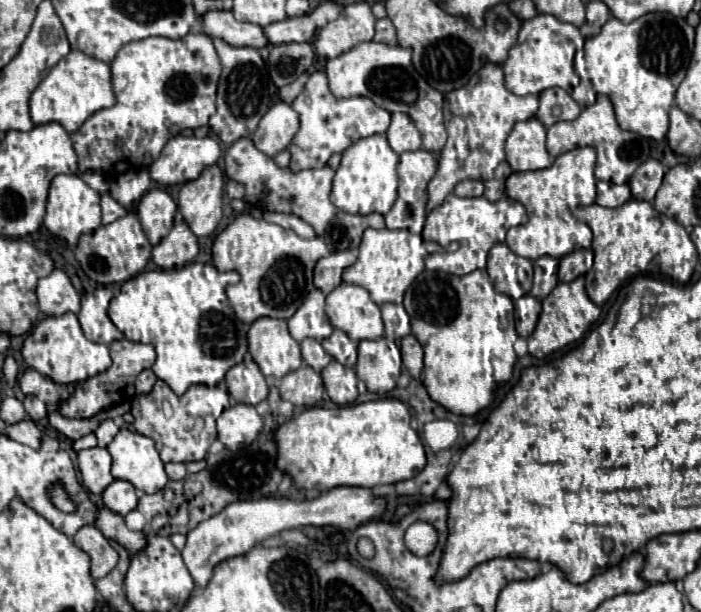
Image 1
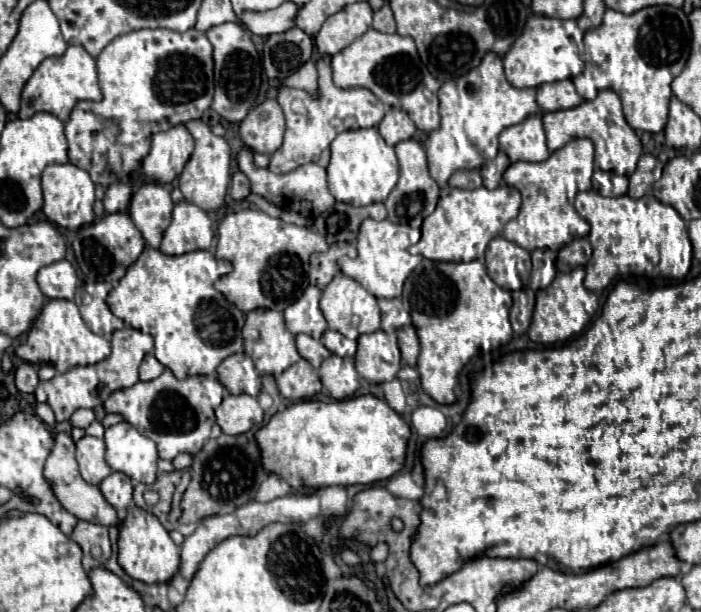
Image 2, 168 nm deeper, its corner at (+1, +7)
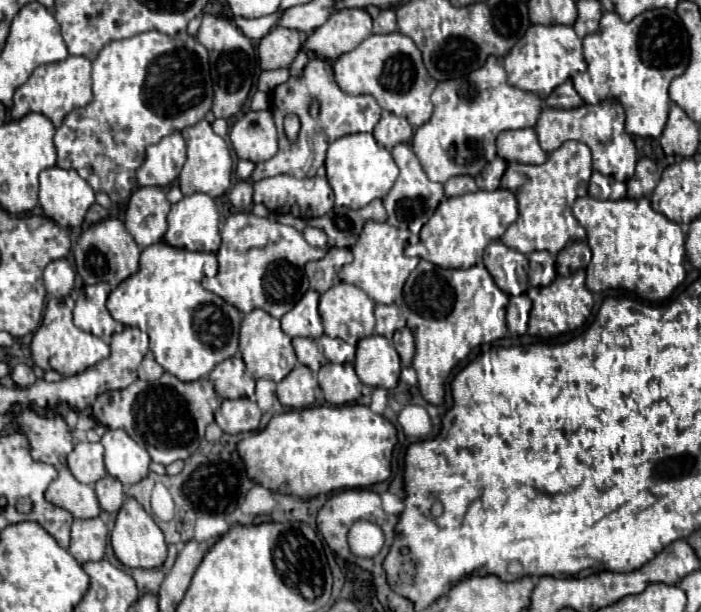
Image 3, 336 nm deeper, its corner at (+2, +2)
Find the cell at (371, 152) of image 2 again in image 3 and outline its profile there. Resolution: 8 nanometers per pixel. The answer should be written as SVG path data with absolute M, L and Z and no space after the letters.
M371 133L345 135L333 141L327 149L327 181L335 193L335 205L345 205L349 209L361 209L373 199L383 199L399 177L399 167L395 165L391 153L375 141Z

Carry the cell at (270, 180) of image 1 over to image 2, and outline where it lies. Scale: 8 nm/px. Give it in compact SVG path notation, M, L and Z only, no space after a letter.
M242 148L242 152L238 154L238 166L248 176L250 184L252 184L252 192L266 198L268 202L280 206L282 210L294 210L306 218L316 218L322 212L326 212L328 208L332 208L332 204L334 204L334 196L330 194L328 184L326 184L326 170L318 164L304 164L286 174L272 174L272 172L268 172L268 168L256 168L256 164L252 160L252 150Z

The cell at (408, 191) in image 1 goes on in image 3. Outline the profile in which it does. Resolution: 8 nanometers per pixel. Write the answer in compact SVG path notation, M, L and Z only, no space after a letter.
M401 143L393 149L393 159L399 167L399 179L395 181L393 189L387 193L387 197L383 199L383 205L387 209L387 223L393 225L393 227L399 227L399 229L407 229L417 217L431 217L433 211L437 209L439 201L445 197L443 195L443 185L441 183L433 183L427 179L417 155L413 153L411 145L409 143Z

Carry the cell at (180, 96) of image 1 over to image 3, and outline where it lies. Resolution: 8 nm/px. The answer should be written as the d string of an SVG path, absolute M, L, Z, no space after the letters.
M151 29L129 39L111 41L93 61L93 101L87 107L73 109L55 133L57 165L61 169L75 169L95 193L107 193L115 203L125 201L137 189L135 173L143 163L147 145L157 143L173 131L183 131L185 127L199 123L211 111L211 103L209 55L197 37L189 33L171 37Z

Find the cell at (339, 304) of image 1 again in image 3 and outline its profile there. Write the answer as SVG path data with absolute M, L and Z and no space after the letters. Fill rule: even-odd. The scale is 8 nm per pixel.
M339 281L321 295L319 315L323 319L323 327L329 337L339 337L355 345L357 339L371 337L375 333L373 307L375 307L373 299L369 299L359 287ZM349 321L363 323L363 333L359 337L349 335L349 329L347 329Z

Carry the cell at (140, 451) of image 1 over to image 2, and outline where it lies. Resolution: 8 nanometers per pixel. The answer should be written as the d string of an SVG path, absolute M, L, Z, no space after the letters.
M118 422L104 434L106 462L112 470L124 472L136 482L152 484L158 476L156 444L136 432L132 424Z

